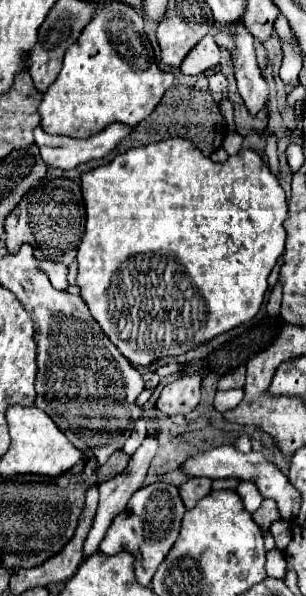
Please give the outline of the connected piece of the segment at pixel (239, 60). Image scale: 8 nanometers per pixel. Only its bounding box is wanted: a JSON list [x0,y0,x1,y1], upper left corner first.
[214,23,268,117]

